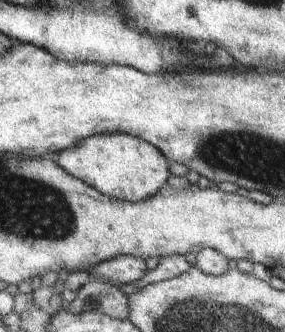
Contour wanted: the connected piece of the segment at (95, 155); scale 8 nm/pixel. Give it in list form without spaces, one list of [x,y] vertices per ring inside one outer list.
[[[128,134],[90,136],[78,142],[74,148],[66,148],[64,152],[57,154],[58,156],[53,157],[64,172],[79,178],[106,196],[128,202],[136,203],[148,196],[154,196],[171,176],[172,163],[162,156],[158,148]]]

